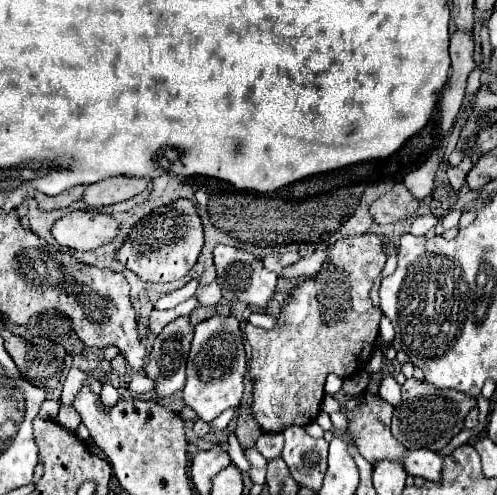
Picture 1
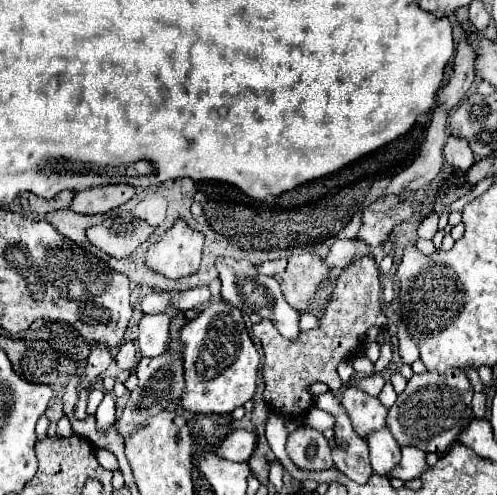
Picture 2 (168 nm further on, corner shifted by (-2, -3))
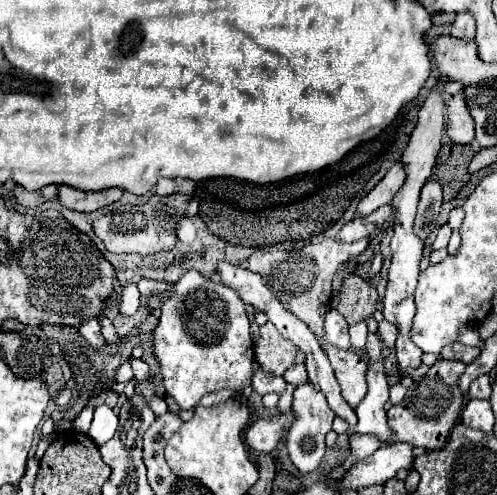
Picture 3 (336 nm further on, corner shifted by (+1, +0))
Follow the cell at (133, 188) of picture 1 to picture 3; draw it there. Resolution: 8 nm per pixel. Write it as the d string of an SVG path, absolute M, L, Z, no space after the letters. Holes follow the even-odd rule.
M59 186L57 200L75 212L95 212L111 202L117 202L123 196L121 188L107 188L101 192L83 192L71 186Z

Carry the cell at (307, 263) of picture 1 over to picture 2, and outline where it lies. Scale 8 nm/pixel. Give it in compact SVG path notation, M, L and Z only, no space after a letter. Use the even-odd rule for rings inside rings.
M342 239L330 247L330 253L324 257L324 263L328 263L328 267L340 267L342 269L354 259L354 253L356 253L356 241Z

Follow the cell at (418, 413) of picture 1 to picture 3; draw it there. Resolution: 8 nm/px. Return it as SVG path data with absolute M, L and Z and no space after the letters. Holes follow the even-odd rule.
M439 358L423 378L415 380L415 384L407 390L405 400L397 406L391 406L387 412L393 442L407 442L425 450L439 450L447 444L447 436L459 422L459 414L463 410L463 392L459 390L459 376L463 370L465 362Z

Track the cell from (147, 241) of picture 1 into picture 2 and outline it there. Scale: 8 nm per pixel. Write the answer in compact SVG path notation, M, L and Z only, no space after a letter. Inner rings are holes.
M178 217L174 225L144 255L144 265L168 279L182 279L198 271L204 235Z

